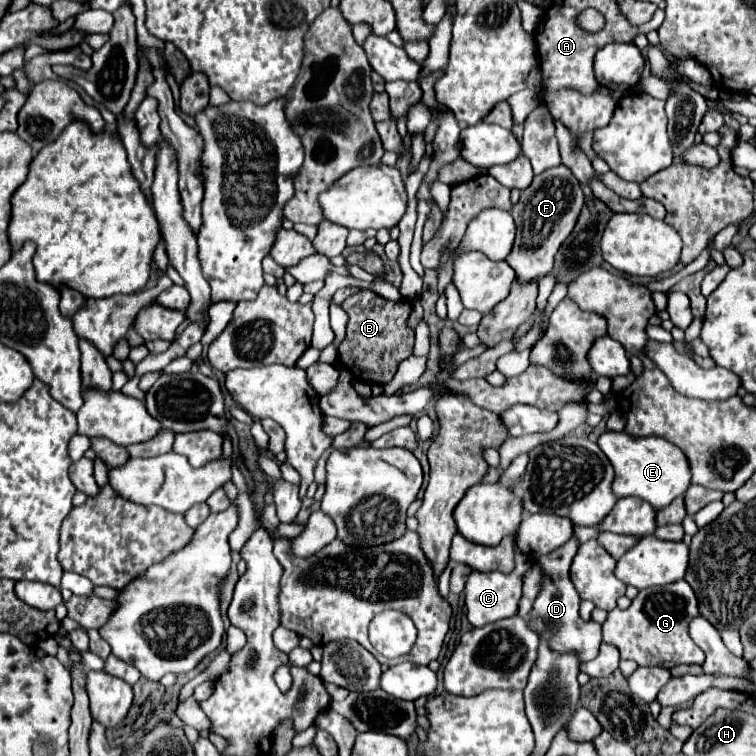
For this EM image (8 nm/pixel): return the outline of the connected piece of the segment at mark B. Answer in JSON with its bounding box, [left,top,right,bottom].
[339,291,415,383]

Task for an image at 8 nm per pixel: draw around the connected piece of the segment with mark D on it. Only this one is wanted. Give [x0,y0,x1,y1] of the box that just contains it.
[529,537,601,663]

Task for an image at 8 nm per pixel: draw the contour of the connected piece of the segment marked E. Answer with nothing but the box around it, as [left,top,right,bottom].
[597,431,691,511]

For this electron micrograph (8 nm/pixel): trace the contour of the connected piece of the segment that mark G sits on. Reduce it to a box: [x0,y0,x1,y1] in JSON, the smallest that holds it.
[603,579,705,669]

